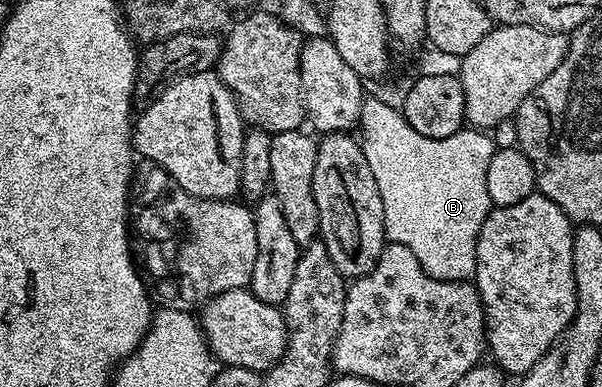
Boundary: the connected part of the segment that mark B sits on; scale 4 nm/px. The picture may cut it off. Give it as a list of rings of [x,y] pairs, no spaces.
[[[368,97],[362,105],[358,138],[366,153],[370,173],[374,173],[374,181],[378,181],[378,193],[382,193],[387,242],[406,245],[430,277],[459,283],[471,280],[476,273],[478,233],[493,208],[489,190],[486,189],[487,170],[492,155],[498,150],[493,136],[480,129],[461,129],[441,139],[422,137],[418,129],[404,121],[403,110],[396,108],[395,111],[390,104]]]

